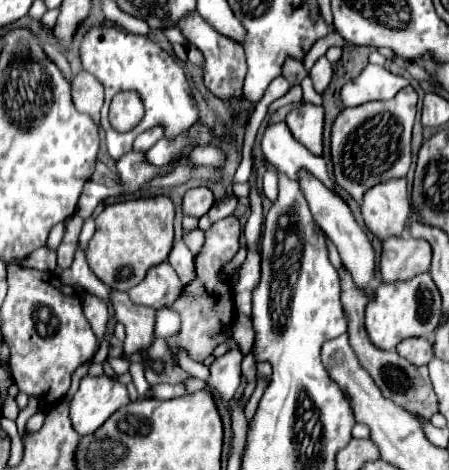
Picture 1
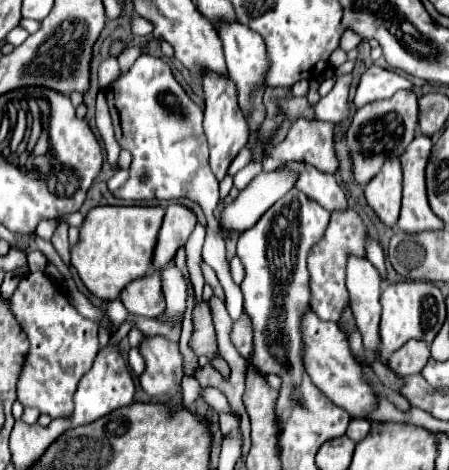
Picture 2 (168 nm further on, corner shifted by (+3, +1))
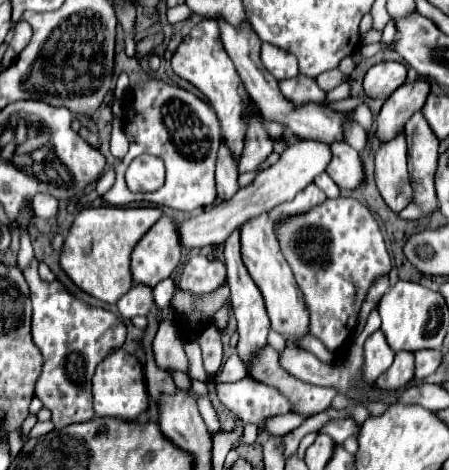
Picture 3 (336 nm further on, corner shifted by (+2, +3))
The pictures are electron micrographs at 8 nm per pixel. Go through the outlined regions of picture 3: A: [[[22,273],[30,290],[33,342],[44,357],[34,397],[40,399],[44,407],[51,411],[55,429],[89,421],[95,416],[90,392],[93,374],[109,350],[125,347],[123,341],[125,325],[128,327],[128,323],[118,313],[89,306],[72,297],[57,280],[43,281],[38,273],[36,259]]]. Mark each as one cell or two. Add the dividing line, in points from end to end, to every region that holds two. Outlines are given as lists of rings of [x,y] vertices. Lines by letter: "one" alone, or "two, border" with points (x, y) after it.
A: one

